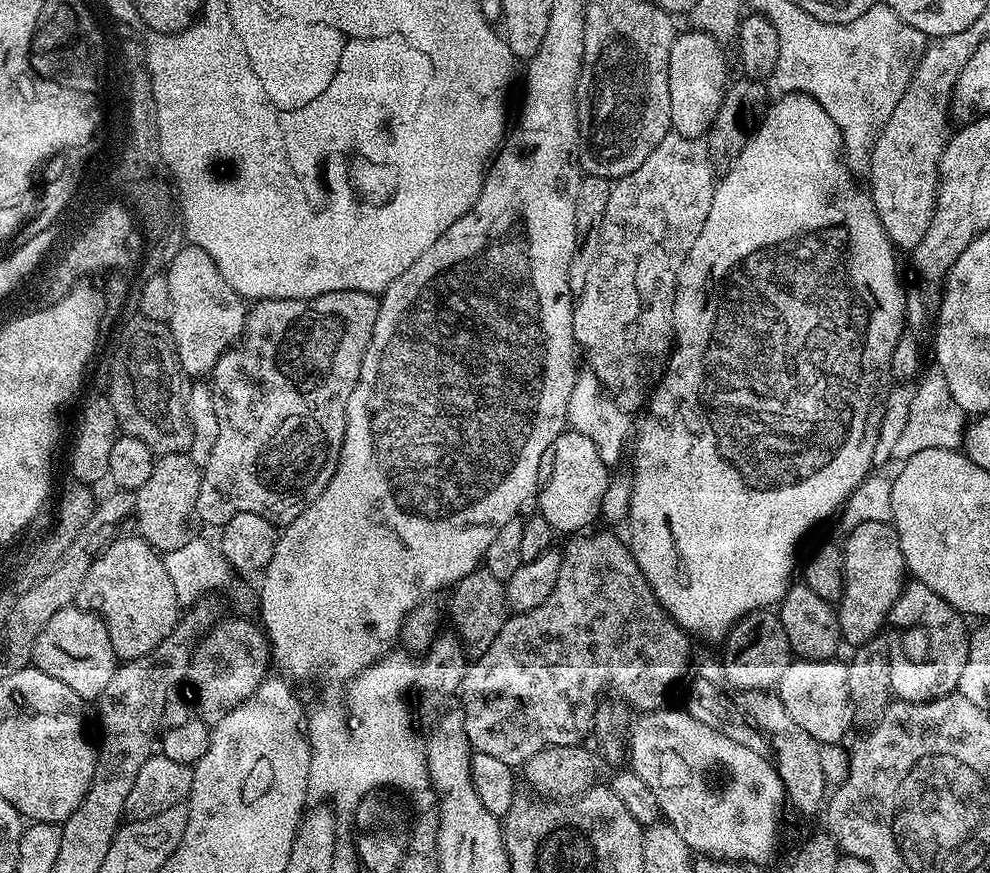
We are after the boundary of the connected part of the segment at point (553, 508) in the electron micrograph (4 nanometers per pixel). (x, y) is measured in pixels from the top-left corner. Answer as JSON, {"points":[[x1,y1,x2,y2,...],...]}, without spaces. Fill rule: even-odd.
{"points":[[565,430,552,444,550,463,538,488,539,515,544,516,546,522,550,522,550,526,558,534,580,534,588,530,583,528,588,528,595,520,601,519,602,498,606,494,610,479,608,472,609,465,602,462,598,446,594,446,594,442,586,438,586,434]]}

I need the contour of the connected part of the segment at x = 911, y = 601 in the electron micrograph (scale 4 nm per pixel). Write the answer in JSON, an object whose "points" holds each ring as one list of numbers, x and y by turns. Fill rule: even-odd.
{"points":[[913,579,905,583,900,597,894,602,892,613,888,616,890,627,886,632,889,646,891,695,895,699,924,704,928,700,937,700,956,692,958,678,961,677,961,671,965,669,968,652,970,628,964,623,966,623,965,617,957,612,954,606,946,603,941,596,934,594,934,590,927,588,921,580]]}

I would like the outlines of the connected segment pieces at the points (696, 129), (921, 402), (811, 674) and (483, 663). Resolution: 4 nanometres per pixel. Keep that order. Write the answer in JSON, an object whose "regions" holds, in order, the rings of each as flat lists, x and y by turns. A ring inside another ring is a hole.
{"regions":[[[695,30,681,31,670,46,668,85,670,86,670,118,672,131,683,136,703,137,712,127,722,106,724,91,728,89,730,75,724,61,721,41,710,34]],[[935,366,929,367,928,373,925,371,919,377,915,385,916,393,910,402,910,418,906,418,906,430,902,430,901,436,898,437,898,446,894,446,894,457,897,461,903,462,918,454,918,450,934,450,935,448,955,448,961,447,964,431,966,427,966,414,954,402,954,394,950,394,950,386,946,386,946,374]],[[795,659,782,674,777,696,794,724,818,744,835,744,853,727,853,705,847,684,847,667,838,660]],[[600,532,597,536,587,536,573,539,576,541,569,546,568,553,566,551,563,553,558,582,554,586,554,590,550,590,550,598,546,598,546,602,542,602,542,606,538,606,534,610,509,615,502,630,498,630,498,638,494,638,490,650,486,650,486,654,475,657,469,663,468,673,464,675,462,703,464,706,464,729,468,735,469,745,475,751,491,754,492,757,513,766,522,766,527,760,534,758,534,754,547,748,561,748,562,746,574,748,583,745,584,739,586,741,589,739,596,708,607,693,604,692,607,688,613,688,616,691,613,693,619,699,625,700,629,708,643,714,656,712,665,707,669,703,668,691,683,678,684,671,688,668,689,633,685,632,680,625,675,624,668,611,658,602,650,582,646,582,638,562,632,556,631,547,625,541,623,544,618,537,611,536,608,532]]]}

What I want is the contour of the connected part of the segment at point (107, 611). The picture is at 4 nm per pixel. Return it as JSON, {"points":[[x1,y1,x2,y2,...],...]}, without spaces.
{"points":[[139,535,124,536,107,548,108,545,93,559,80,587,78,600,83,607,96,613,103,620,110,634,110,642,116,651,117,661,137,660,150,654,154,646,158,646,165,638,171,636,181,619,182,606,176,600,174,585,170,583,170,574,166,574,161,553,151,548]]}

